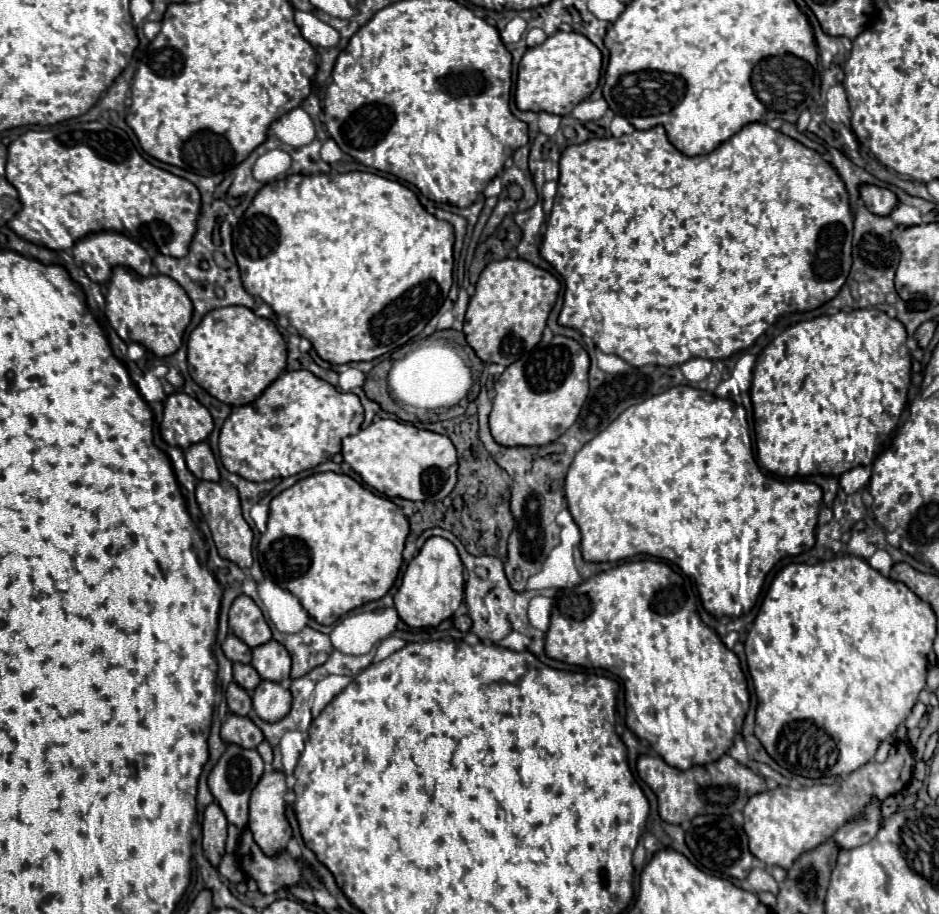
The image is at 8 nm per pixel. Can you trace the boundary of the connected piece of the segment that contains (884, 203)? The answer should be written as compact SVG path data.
M865 183L865 185L859 187L859 193L861 193L865 207L875 215L889 215L891 209L897 205L895 193L891 193L889 189L881 189L877 185Z

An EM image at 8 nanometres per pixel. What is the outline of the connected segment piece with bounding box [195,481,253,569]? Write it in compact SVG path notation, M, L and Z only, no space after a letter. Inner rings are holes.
M199 481L197 485L197 503L199 509L205 517L205 521L209 523L213 541L217 545L217 551L223 559L229 559L231 563L237 563L241 569L249 569L253 565L253 557L251 557L251 541L253 541L253 531L247 525L247 521L241 515L241 503L239 503L239 495L237 491L231 487L229 491L225 491L221 487L221 483L211 483L211 481Z

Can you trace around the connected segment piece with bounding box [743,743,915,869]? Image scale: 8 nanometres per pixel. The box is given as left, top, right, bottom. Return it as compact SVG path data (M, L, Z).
M895 743L883 763L869 761L861 769L847 775L847 779L833 785L813 785L809 789L775 787L771 791L753 795L743 809L743 829L749 837L751 853L767 867L789 869L805 851L819 847L833 837L849 819L857 819L865 811L869 799L883 803L889 795L901 793L911 781L913 749L909 743Z

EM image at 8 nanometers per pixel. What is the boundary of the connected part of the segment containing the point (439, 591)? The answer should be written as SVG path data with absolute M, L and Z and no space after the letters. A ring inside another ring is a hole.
M443 537L427 539L419 555L407 565L401 579L401 587L395 595L395 609L399 617L413 629L437 627L445 619L453 617L453 613L463 603L463 595L465 595L463 571L465 567L459 559L457 547L451 541Z

